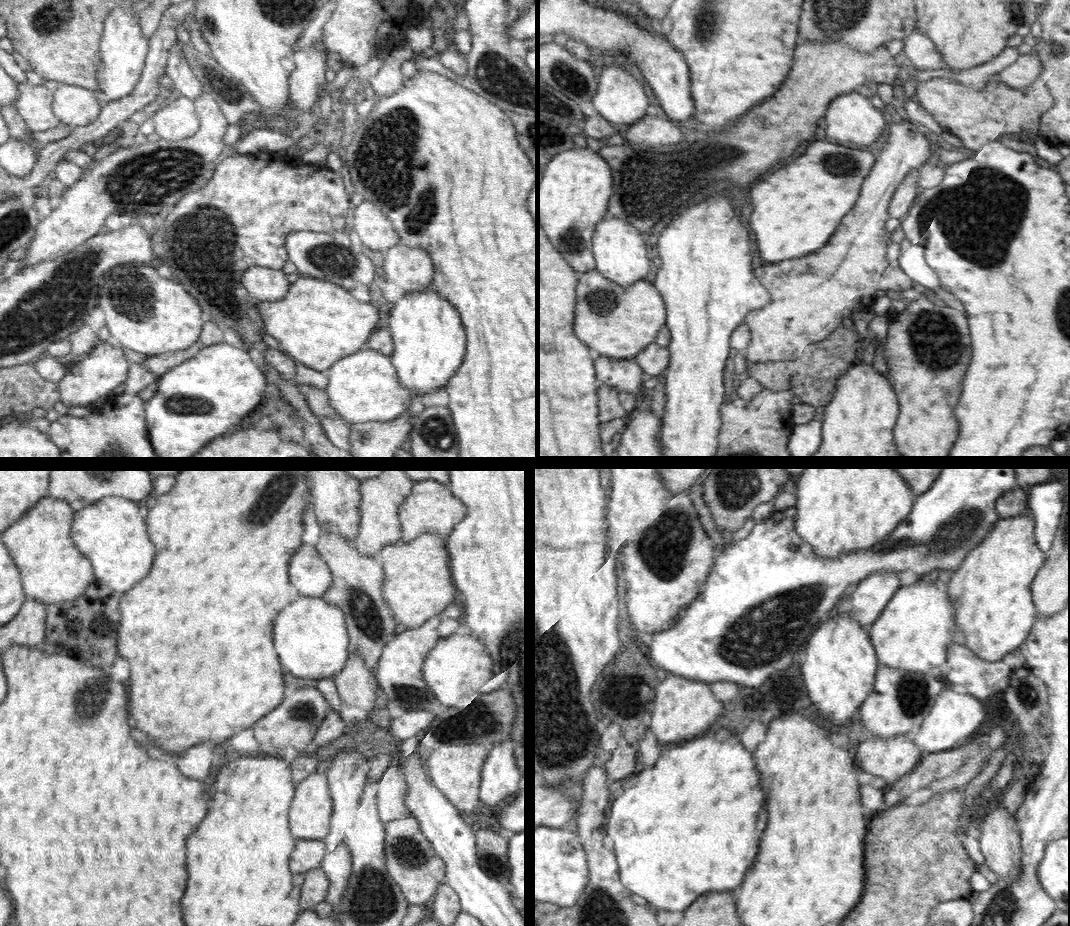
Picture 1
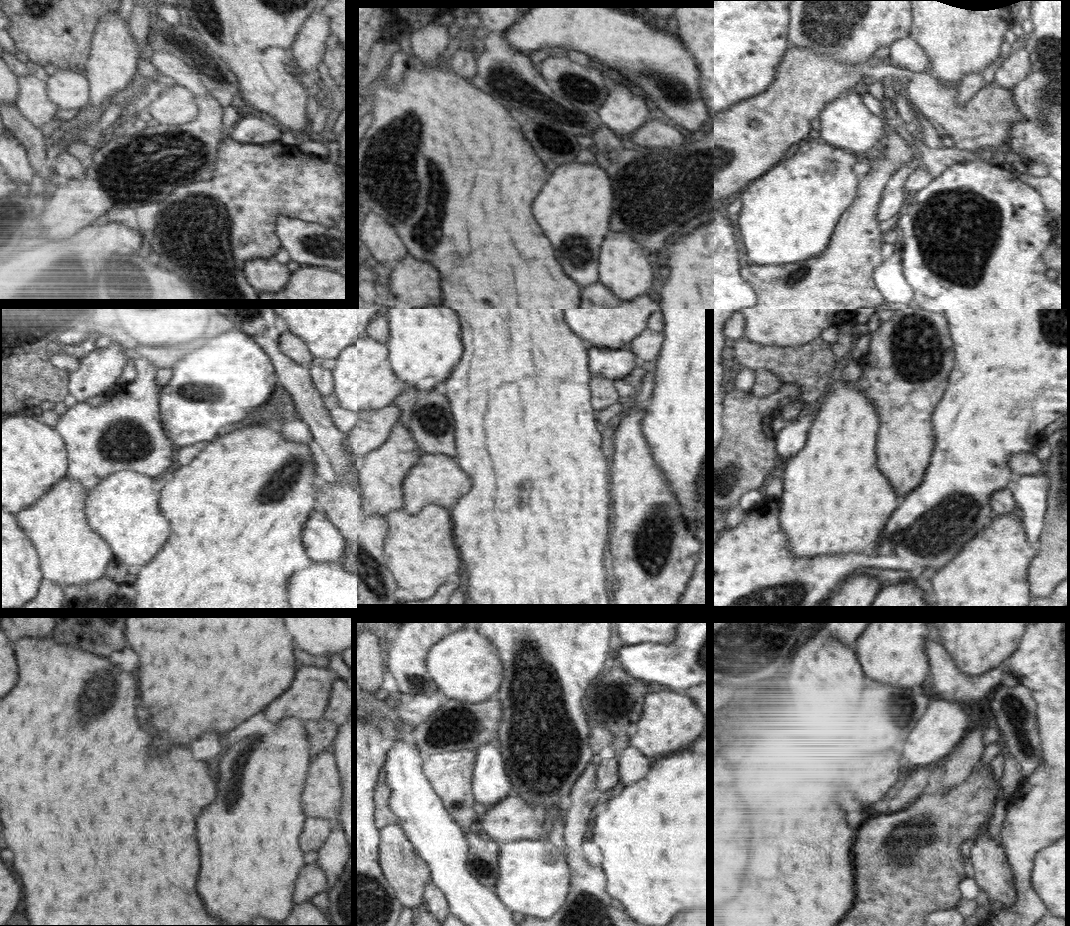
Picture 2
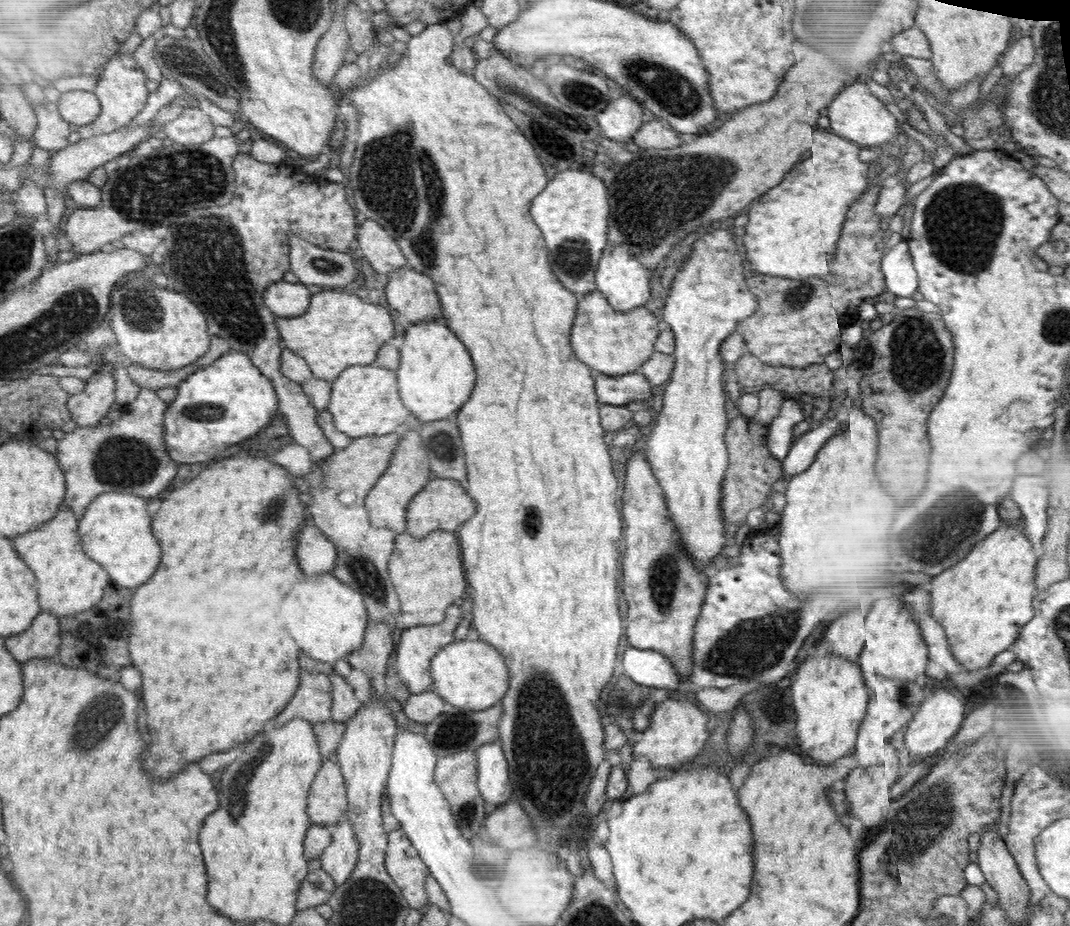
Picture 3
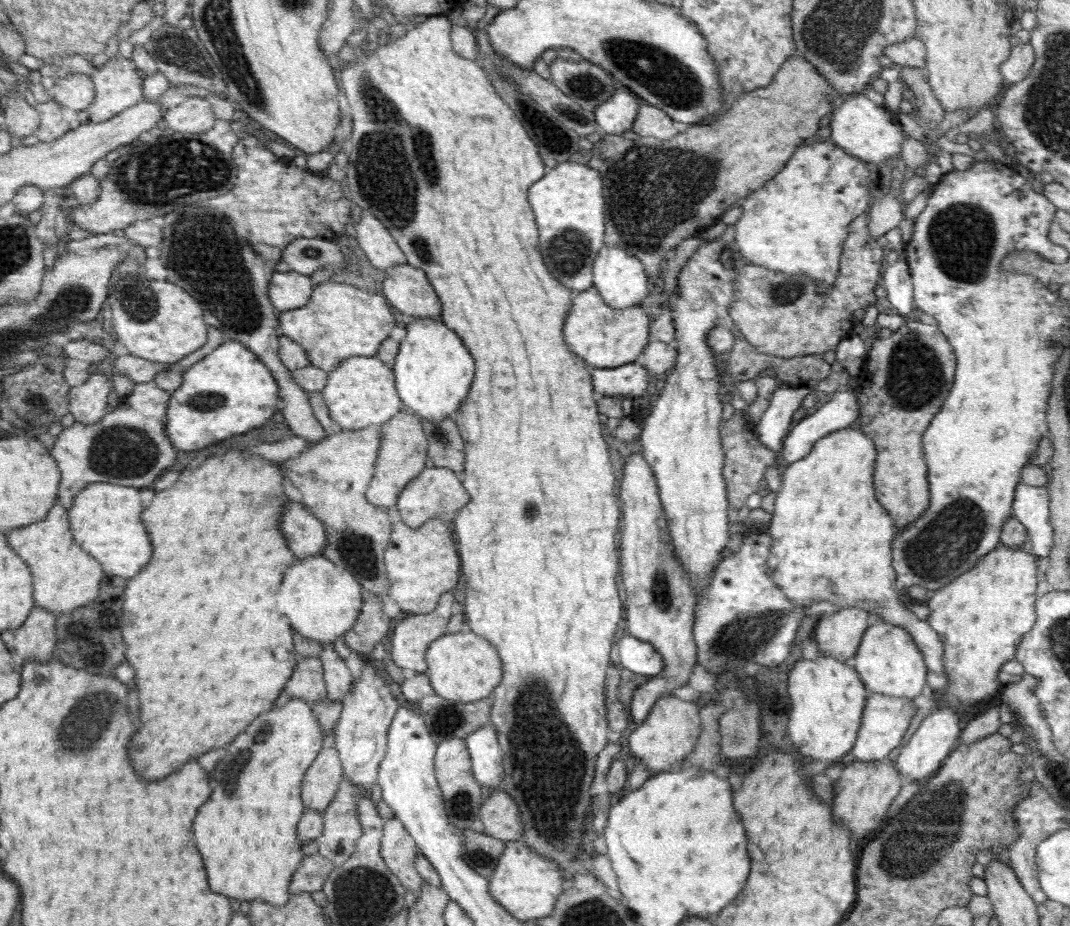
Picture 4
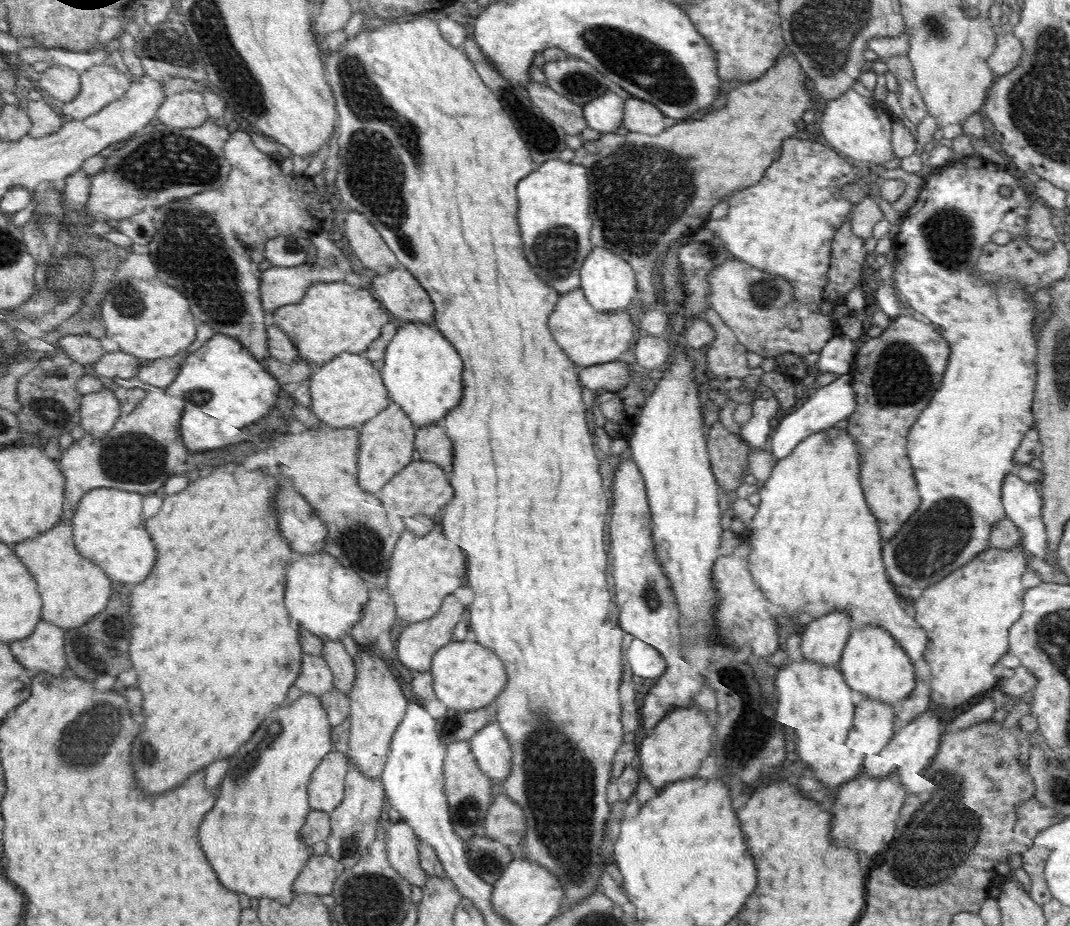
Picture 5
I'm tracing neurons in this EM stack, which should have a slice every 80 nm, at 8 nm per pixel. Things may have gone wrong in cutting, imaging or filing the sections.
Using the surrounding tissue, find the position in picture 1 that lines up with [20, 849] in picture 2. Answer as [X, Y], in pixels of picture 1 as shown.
[7, 867]

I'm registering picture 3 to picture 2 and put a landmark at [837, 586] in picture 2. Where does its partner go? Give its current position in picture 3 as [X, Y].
[843, 609]

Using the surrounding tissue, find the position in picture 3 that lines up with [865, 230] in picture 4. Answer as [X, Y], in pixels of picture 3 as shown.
[863, 219]

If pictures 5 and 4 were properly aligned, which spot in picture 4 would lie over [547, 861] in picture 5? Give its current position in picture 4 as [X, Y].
[537, 856]

